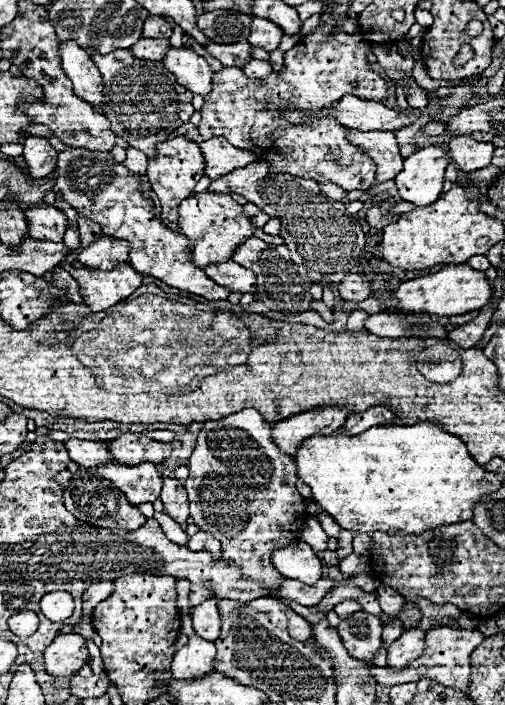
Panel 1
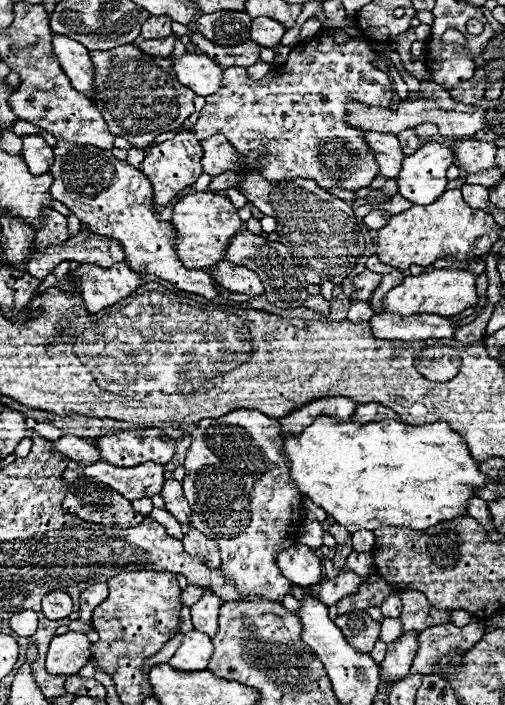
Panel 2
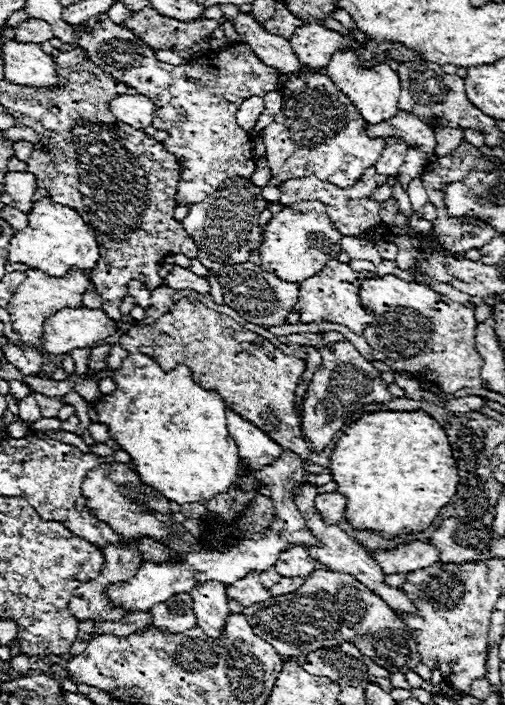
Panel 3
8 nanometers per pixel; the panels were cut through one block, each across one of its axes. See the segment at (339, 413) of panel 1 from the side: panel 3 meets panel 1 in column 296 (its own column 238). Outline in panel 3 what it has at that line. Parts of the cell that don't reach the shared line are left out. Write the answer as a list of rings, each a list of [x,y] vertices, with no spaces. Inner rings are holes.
[[[226,410],[226,422],[228,422],[228,432],[234,438],[246,468],[254,470],[266,466],[268,462],[276,460],[282,454],[282,448],[276,442],[272,442],[262,430],[258,430],[254,424],[244,420],[236,412]]]

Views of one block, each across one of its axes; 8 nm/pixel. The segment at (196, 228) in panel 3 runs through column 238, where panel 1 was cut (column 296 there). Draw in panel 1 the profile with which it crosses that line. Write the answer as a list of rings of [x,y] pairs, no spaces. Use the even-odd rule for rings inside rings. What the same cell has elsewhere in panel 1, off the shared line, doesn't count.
[[[254,162],[248,168],[232,170],[230,174],[214,180],[208,190],[216,194],[242,194],[248,202],[260,206],[268,216],[280,218],[280,236],[286,240],[292,260],[296,264],[308,266],[308,276],[314,282],[320,278],[340,282],[340,278],[358,270],[366,234],[362,232],[358,220],[346,212],[344,204],[320,192],[316,180],[292,178],[290,174],[276,174],[274,178],[274,172],[268,164]]]

